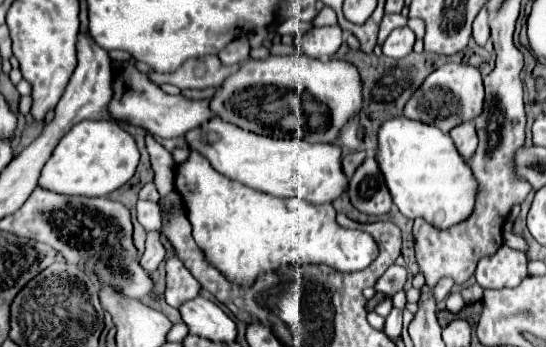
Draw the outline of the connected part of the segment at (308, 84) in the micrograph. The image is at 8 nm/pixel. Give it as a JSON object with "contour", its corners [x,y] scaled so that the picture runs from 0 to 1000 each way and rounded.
{"contour":[[[542,153],[484,176],[454,170],[440,205],[407,239],[407,256],[385,291],[385,314],[403,343],[473,389],[535,389],[564,412],[612,412],[626,366],[663,320],[663,222],[637,176],[560,161]]]}

